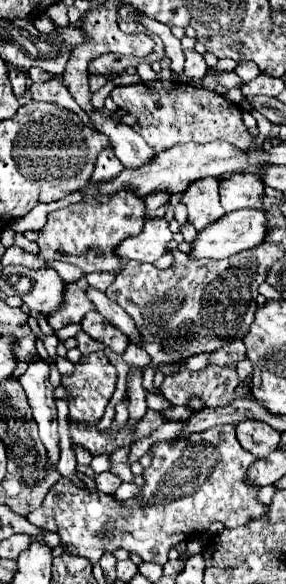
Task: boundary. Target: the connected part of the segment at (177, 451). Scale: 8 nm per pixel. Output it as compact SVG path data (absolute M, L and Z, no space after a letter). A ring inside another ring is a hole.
M217 425L203 433L191 435L187 441L157 443L155 447L151 447L151 453L153 463L143 471L145 485L141 487L141 497L121 503L113 495L105 495L97 489L87 487L81 489L71 479L61 477L47 493L41 507L27 515L27 521L37 525L39 529L57 533L65 553L85 557L93 565L103 557L103 553L113 553L115 549L125 549L129 553L137 553L143 561L165 565L171 547L177 547L193 535L207 531L211 523L221 521L225 527L239 527L245 525L249 517L265 515L267 507L257 501L259 489L247 487L243 483L247 467L253 463L255 457L239 445L233 425Z

